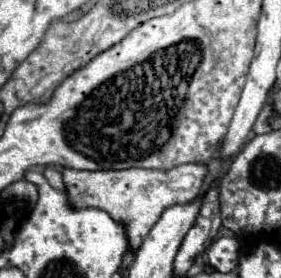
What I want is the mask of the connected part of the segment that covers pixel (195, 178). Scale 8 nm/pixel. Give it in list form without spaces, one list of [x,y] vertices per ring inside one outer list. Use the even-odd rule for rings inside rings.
[[[187,163],[169,171],[151,169],[123,169],[123,171],[77,171],[65,169],[63,183],[65,195],[75,209],[95,207],[107,211],[111,219],[123,225],[129,249],[137,251],[147,237],[149,229],[157,223],[161,213],[171,205],[183,205],[199,195],[207,167],[201,163]]]

